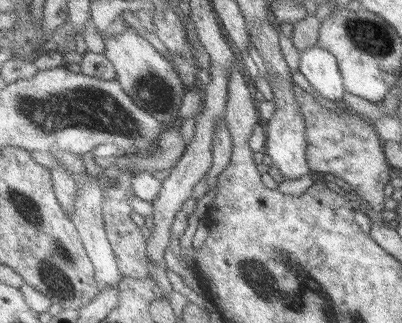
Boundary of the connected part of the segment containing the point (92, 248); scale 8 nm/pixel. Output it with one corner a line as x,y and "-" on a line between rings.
97,177
89,178
84,181
84,184
80,185
79,191
77,191
77,199
75,199
75,203
73,203
73,205
75,205
75,207
73,207
73,217
71,217
80,232
81,239
84,242
89,257
96,267
95,279
97,279
97,283
99,283
100,293
103,293
105,289
117,287
124,277
119,269
114,249
106,232
103,213
104,201
104,191
99,180
97,180

